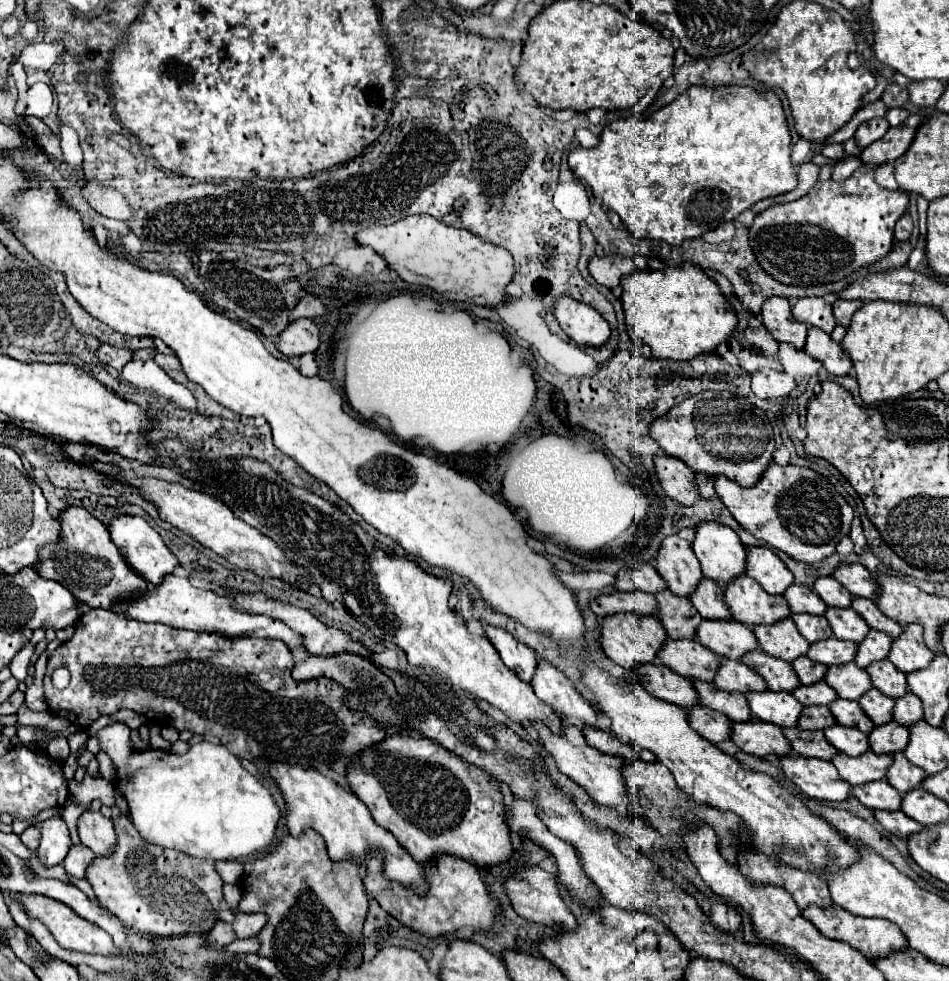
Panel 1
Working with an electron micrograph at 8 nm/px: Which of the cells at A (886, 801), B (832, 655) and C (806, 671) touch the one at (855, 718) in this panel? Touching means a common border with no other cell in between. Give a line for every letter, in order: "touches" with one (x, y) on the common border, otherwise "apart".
A: apart
B: apart
C: apart

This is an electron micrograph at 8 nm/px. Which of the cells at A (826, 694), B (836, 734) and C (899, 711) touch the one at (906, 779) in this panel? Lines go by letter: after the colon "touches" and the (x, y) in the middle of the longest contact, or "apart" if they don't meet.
A: apart
B: apart
C: apart

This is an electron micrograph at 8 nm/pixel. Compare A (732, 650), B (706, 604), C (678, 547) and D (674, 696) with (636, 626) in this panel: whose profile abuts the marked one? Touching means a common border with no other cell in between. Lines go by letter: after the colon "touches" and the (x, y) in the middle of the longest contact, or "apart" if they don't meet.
A: apart
B: apart
C: apart
D: touches (644, 663)

